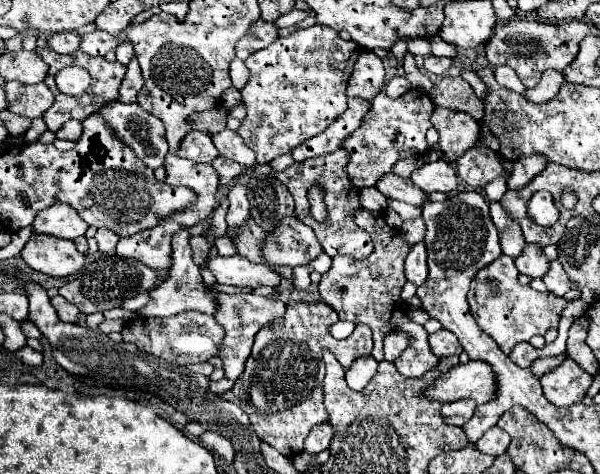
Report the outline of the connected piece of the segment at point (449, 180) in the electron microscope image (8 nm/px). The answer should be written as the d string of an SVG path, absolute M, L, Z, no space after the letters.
M442 159L422 165L418 171L410 175L410 181L424 193L432 193L432 191L450 193L458 187L458 175L454 167Z

